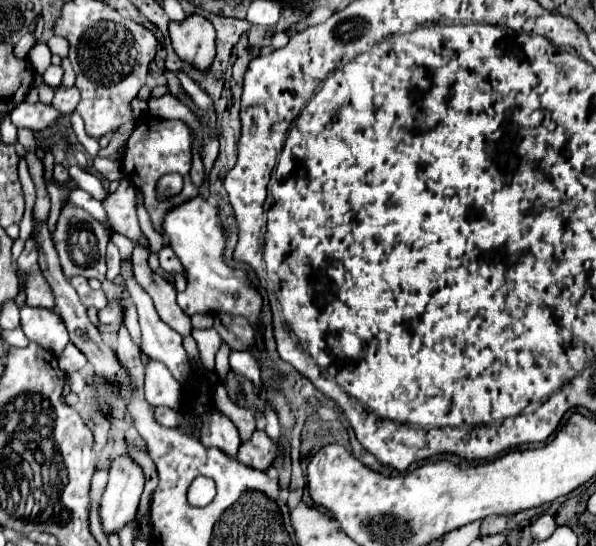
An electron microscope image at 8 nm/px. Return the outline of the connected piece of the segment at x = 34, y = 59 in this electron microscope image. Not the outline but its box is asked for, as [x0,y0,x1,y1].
[28,44,52,74]

